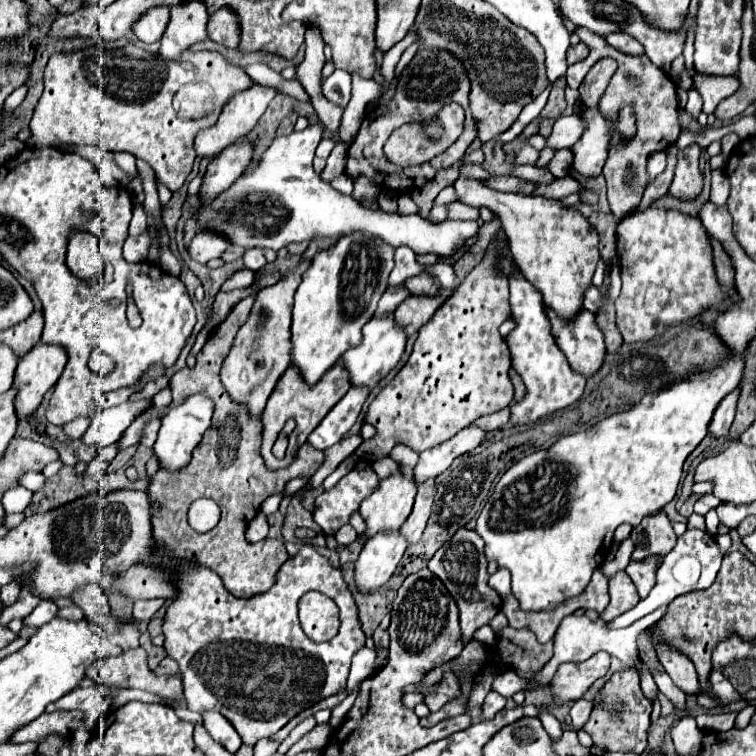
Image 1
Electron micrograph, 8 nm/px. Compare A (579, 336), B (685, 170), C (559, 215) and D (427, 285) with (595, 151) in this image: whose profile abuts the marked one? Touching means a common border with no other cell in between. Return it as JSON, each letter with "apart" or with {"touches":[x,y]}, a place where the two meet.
{"A":"apart","B":"apart","C":"apart","D":"apart"}

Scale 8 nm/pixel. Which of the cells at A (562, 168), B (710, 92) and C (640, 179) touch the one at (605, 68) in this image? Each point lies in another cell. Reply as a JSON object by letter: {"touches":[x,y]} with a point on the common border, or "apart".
{"A":"apart","B":"apart","C":{"touches":[610,78]}}

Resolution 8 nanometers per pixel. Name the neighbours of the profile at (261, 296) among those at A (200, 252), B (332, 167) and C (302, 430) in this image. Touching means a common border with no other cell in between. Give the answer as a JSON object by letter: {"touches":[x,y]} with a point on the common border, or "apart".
{"A":"apart","B":"apart","C":{"touches":[273,390]}}

